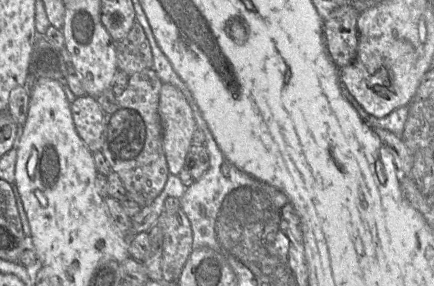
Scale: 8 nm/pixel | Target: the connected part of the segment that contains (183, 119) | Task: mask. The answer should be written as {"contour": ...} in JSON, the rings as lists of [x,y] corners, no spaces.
{"contour":[[[162,84],[159,115],[168,170],[170,174],[178,175],[184,168],[197,124],[185,96],[174,85]]]}

